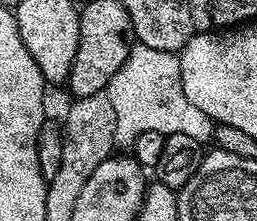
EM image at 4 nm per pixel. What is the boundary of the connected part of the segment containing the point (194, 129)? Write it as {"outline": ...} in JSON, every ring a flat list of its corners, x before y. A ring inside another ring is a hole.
{"outline":[[133,43,126,62,122,62,122,70,110,78,106,91,110,106,114,106,117,149,131,149,134,138,138,138,138,134,146,134,146,130,158,130,164,137,187,134,190,138,198,138,202,145,213,139,214,121,202,114,202,110,186,98,186,90,182,90,180,57,175,52,154,50,154,46]]}

